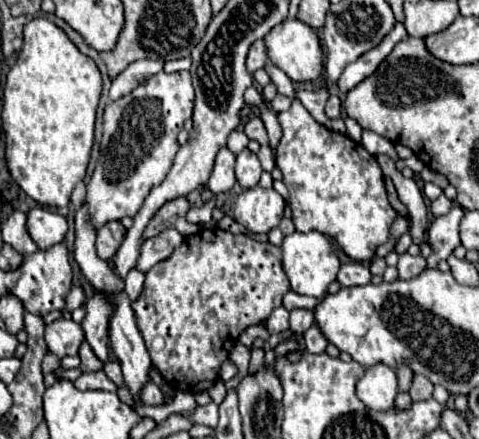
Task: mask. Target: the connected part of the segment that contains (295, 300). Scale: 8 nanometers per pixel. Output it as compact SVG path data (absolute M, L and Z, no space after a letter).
M289 290L285 296L283 296L283 306L287 310L293 310L293 308L305 308L305 310L315 310L315 306L321 302L321 298L311 298L311 296L301 296L293 290Z

